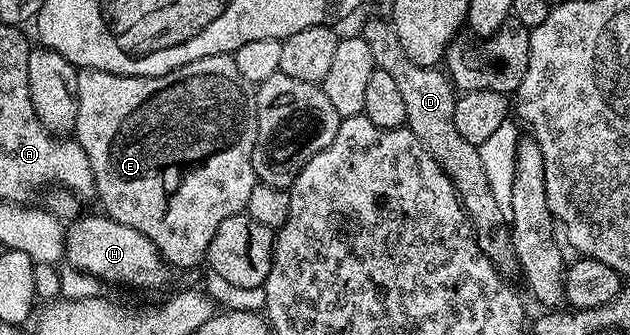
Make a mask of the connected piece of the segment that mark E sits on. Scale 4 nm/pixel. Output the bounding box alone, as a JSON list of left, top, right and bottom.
[73,55,257,268]

